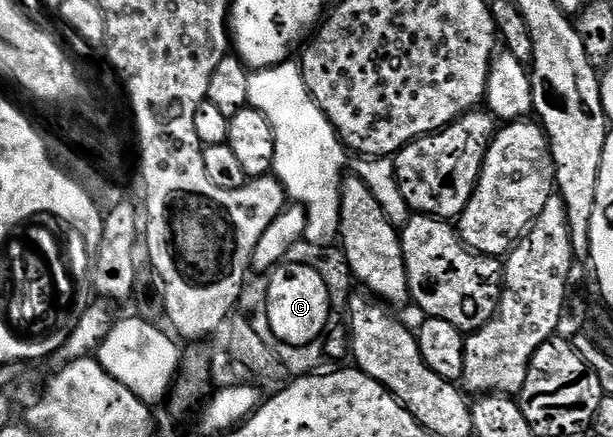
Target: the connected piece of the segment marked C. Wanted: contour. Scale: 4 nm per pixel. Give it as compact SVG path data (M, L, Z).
M283 262L275 266L268 274L264 303L266 322L279 343L300 347L323 337L329 320L330 296L315 265Z

